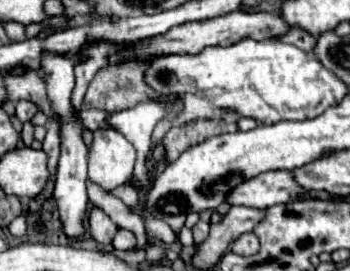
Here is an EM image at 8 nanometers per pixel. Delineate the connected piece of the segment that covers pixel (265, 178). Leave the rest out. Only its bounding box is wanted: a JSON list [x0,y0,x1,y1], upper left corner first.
[225,171,305,209]

